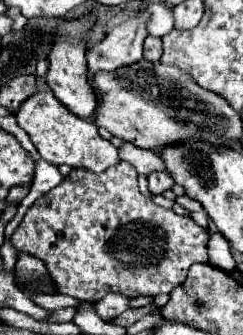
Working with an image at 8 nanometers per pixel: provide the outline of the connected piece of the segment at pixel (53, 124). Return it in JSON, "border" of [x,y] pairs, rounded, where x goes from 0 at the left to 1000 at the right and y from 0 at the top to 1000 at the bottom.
{"border":[[[148,275],[140,287],[123,287],[82,316],[66,358],[74,376],[123,406],[156,460],[222,496],[280,490],[296,501],[354,501],[412,519],[469,484],[494,484],[486,442],[469,442],[444,418],[412,412],[395,370],[288,340],[288,328],[263,322],[214,275]]]}

